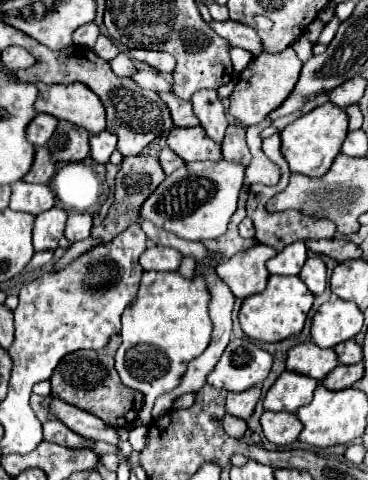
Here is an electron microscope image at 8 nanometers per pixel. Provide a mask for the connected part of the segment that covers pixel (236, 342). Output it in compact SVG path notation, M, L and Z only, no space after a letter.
M232 337L206 383L226 391L246 391L262 383L272 367L272 355L248 339Z

